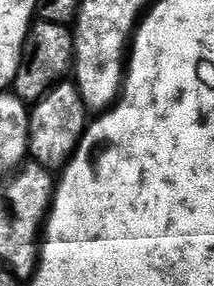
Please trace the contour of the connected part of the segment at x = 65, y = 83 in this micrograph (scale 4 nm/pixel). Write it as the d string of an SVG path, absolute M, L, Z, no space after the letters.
M62 79L42 95L29 114L29 157L50 171L60 171L68 165L91 120L85 100L72 80Z

